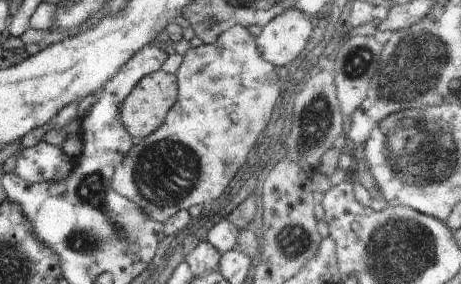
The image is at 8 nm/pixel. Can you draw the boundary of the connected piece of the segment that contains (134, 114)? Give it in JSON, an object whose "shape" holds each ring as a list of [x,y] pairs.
{"shape":[[[163,70],[148,73],[139,80],[133,91],[121,104],[121,121],[127,133],[136,141],[151,135],[160,125],[163,125],[165,116],[170,112],[178,98],[178,83],[176,74],[168,74]]]}

